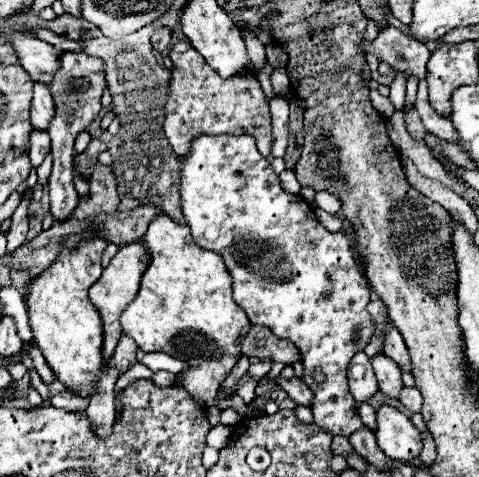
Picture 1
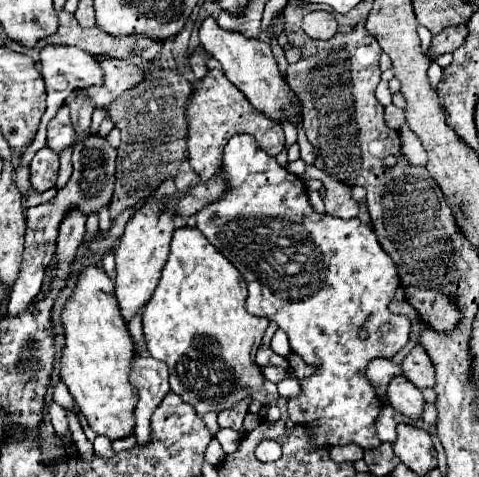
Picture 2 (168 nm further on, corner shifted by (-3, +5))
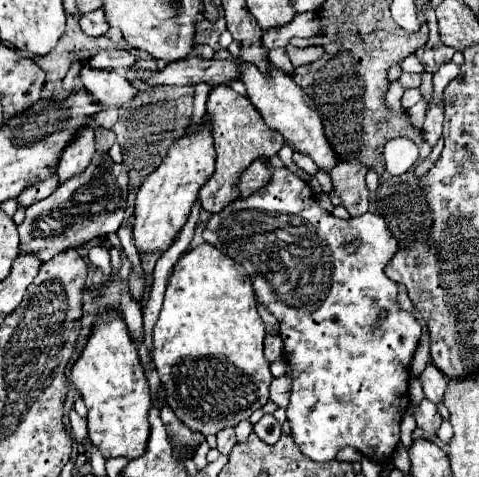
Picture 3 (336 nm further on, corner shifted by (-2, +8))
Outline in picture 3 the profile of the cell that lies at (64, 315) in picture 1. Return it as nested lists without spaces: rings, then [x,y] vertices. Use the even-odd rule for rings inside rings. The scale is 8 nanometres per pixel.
[[[104,310],[96,314],[86,346],[68,378],[88,408],[88,436],[102,456],[138,458],[144,452],[150,434],[150,386],[138,358],[136,342],[118,312]]]

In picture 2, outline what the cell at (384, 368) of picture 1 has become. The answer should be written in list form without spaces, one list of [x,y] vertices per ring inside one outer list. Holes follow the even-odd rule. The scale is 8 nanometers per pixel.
[[[395,377],[389,383],[387,397],[389,397],[389,405],[397,413],[407,415],[411,419],[421,419],[423,407],[425,407],[425,399],[423,399],[421,391],[415,385],[411,385],[405,377]]]

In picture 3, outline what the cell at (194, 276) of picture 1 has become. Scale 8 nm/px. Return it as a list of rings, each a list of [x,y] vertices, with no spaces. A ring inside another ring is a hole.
[[[200,244],[184,252],[174,264],[166,286],[164,306],[152,330],[152,358],[166,386],[166,404],[192,430],[218,434],[226,426],[236,426],[240,420],[268,402],[268,388],[272,382],[270,364],[262,354],[264,324],[256,310],[252,280],[240,264],[216,250],[212,244]]]

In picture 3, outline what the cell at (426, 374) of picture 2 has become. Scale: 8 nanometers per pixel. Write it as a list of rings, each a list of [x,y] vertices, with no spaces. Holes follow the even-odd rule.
[[[432,362],[426,364],[424,372],[420,374],[420,384],[422,384],[422,390],[424,390],[424,396],[428,400],[432,400],[434,404],[442,400],[444,396],[444,390],[446,390],[446,376],[442,376],[442,372],[438,372],[438,368],[434,368]]]

